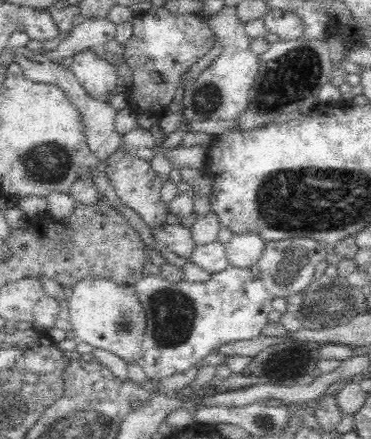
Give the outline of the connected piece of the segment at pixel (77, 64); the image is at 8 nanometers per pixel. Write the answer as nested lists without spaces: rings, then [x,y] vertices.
[[[80,51],[69,69],[90,96],[109,101],[118,87],[117,67],[99,57],[94,51]]]

